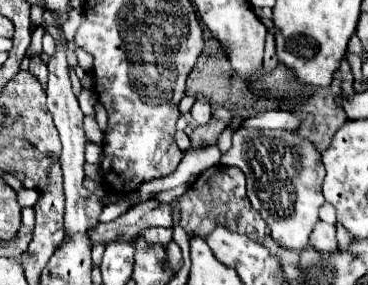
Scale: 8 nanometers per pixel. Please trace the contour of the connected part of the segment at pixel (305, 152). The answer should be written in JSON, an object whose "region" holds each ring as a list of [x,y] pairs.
{"region":[[[241,127],[233,133],[233,147],[221,155],[221,163],[235,165],[245,173],[249,201],[269,225],[271,239],[287,251],[303,253],[309,247],[311,231],[319,223],[319,207],[325,203],[321,193],[321,183],[325,177],[321,153],[311,143],[305,143],[305,139],[297,139],[293,131],[243,131]]]}

